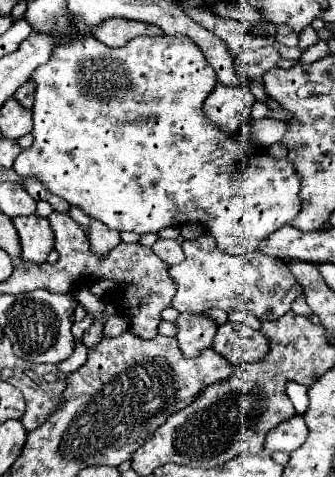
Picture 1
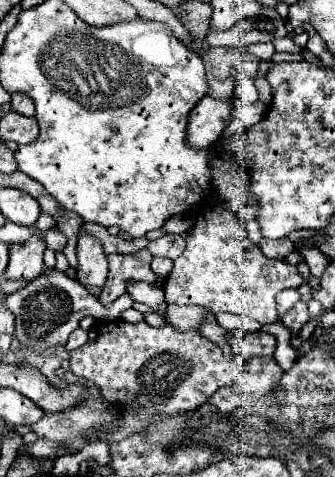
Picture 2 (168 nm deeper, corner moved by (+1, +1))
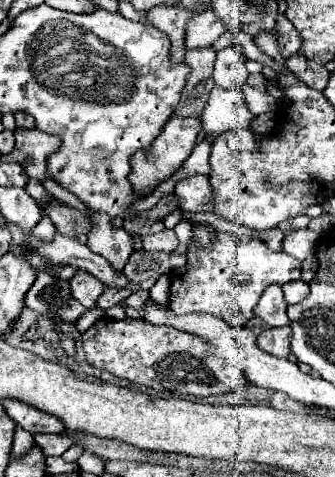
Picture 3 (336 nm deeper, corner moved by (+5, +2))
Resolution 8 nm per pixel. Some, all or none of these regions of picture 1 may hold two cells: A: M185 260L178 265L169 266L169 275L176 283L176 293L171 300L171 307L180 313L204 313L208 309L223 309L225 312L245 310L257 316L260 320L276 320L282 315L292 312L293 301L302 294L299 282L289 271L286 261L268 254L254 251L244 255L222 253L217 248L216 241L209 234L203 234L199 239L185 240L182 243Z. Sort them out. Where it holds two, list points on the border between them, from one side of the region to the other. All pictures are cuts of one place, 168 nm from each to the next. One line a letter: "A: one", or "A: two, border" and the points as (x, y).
A: one

